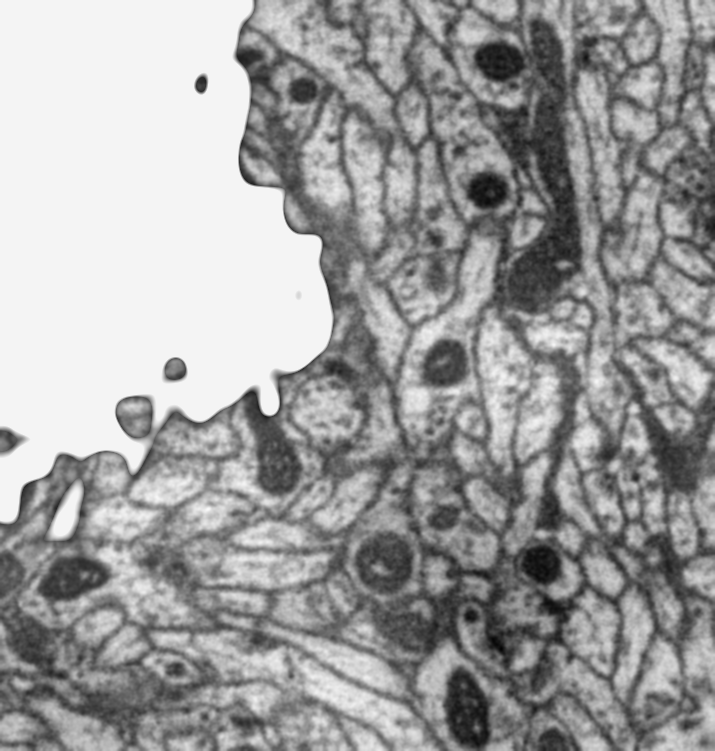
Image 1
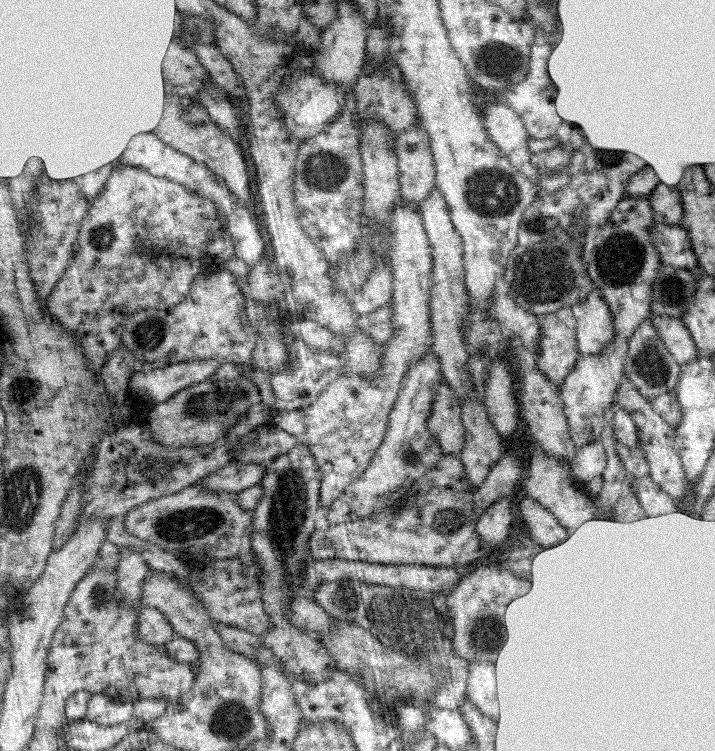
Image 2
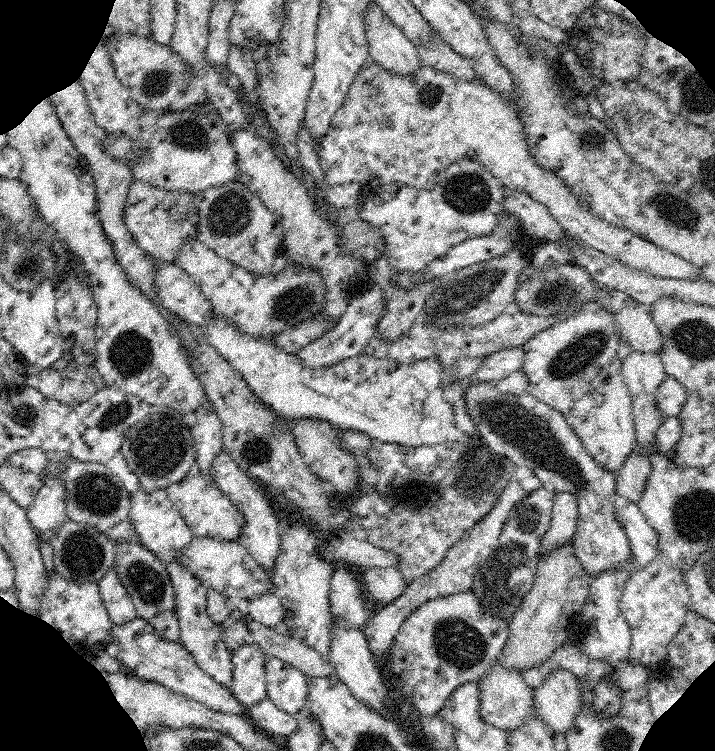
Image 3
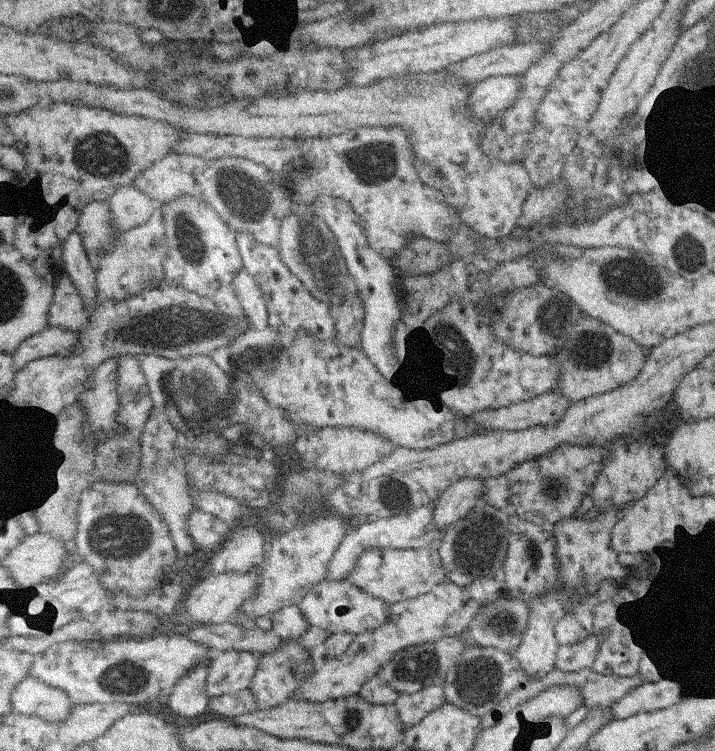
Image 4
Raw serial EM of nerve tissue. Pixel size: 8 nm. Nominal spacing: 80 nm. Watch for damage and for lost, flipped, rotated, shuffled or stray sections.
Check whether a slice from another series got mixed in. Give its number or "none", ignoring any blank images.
none

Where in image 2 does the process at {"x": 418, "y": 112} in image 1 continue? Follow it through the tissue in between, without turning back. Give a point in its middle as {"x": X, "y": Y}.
{"x": 417, "y": 168}

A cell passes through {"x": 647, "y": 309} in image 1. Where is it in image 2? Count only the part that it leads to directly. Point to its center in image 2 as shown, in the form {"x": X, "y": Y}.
{"x": 678, "y": 339}

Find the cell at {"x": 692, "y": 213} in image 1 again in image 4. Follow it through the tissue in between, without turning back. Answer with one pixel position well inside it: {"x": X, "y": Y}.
{"x": 580, "y": 657}

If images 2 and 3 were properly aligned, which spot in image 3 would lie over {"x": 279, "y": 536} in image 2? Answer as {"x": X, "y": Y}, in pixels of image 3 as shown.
{"x": 528, "y": 425}

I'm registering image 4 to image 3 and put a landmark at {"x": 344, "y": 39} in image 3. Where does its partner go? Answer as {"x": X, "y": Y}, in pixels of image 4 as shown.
{"x": 561, "y": 108}

